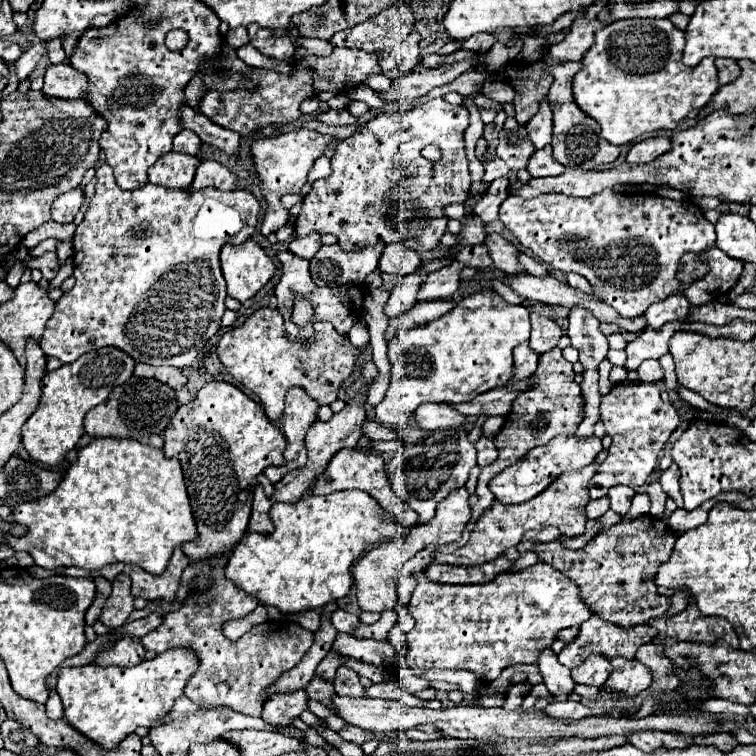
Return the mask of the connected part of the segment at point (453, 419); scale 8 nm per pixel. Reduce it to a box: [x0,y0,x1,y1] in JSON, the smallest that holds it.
[415,404,465,430]

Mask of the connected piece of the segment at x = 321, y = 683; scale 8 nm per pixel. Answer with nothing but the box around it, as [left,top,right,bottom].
[305,676,335,712]

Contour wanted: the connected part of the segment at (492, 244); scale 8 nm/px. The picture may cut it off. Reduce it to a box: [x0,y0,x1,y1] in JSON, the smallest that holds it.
[483,234,525,274]

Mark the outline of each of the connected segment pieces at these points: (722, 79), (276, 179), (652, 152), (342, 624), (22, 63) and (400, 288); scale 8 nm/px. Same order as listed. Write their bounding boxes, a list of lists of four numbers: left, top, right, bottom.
[[715,58,741,84],[253,126,331,236],[627,136,671,164],[331,610,361,634],[15,42,45,80],[385,272,423,318]]

